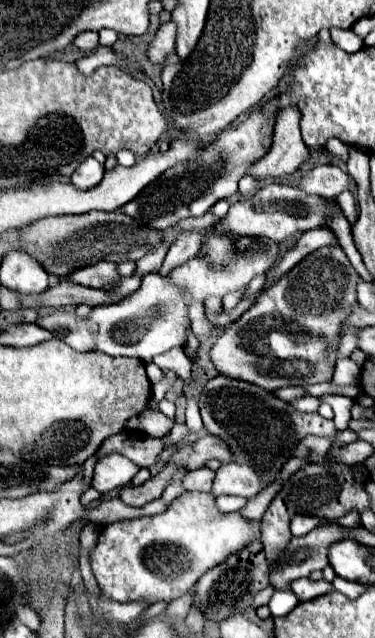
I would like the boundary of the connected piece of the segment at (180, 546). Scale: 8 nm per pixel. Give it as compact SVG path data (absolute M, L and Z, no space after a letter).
M186 492L176 498L164 514L120 520L104 526L90 562L104 596L116 602L148 600L152 604L180 598L204 572L254 538L260 538L258 522L244 520L238 512L222 514L212 494Z

